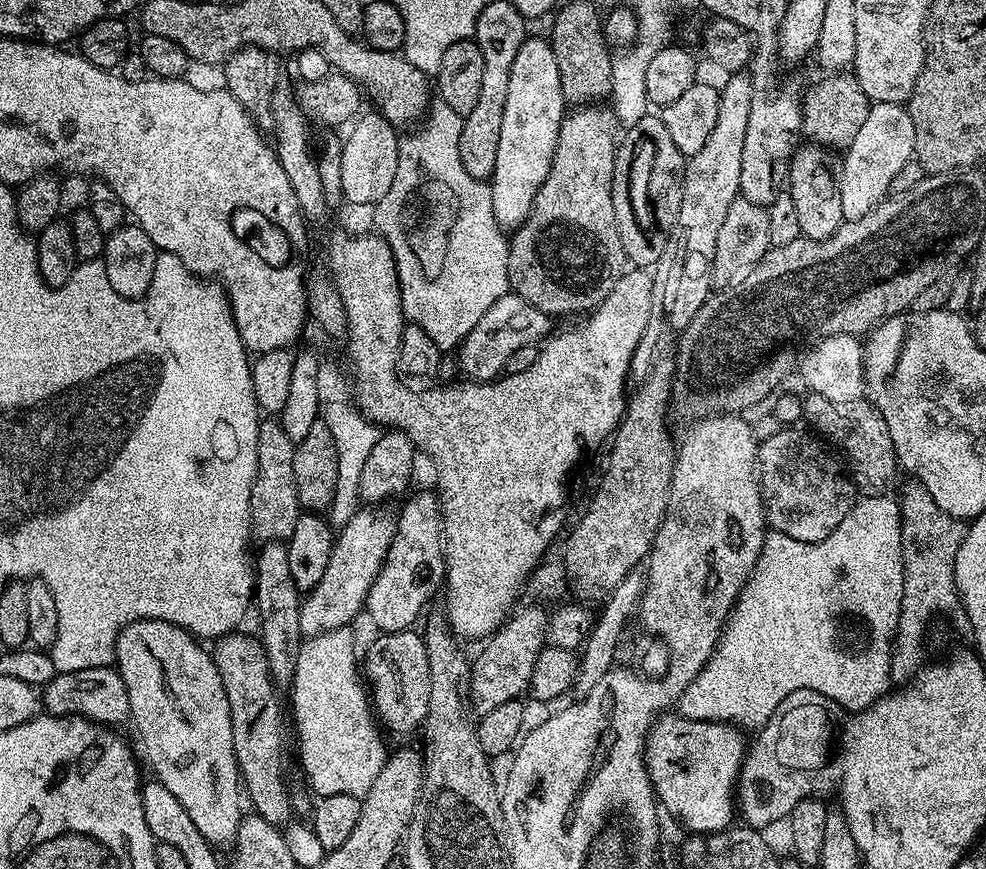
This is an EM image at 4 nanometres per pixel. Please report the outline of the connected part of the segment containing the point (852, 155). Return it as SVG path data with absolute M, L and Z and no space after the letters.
M873 103L869 112L861 119L858 135L846 150L846 160L843 170L840 170L840 197L842 212L846 222L864 219L881 201L885 200L891 191L890 187L900 172L915 155L916 139L914 138L913 119L907 109L901 104Z

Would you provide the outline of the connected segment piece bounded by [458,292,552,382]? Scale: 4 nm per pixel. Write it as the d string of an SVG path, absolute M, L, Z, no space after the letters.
M515 292L503 296L479 319L477 326L460 345L460 366L472 382L492 382L508 366L510 356L528 345L539 345L552 332L551 317L526 302Z

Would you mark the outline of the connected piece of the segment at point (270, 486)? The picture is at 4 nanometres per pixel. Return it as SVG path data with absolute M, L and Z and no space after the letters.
M276 420L261 421L259 428L258 462L255 482L251 486L252 532L259 543L287 541L294 532L302 507L297 498L297 483L294 481L295 441L287 436L282 425Z

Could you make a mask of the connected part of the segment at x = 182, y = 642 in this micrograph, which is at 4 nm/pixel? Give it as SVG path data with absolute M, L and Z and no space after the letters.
M136 620L132 624L128 624L118 634L116 639L116 658L114 667L120 673L122 682L128 691L128 701L130 702L131 723L136 723L136 732L140 735L140 740L144 743L144 752L148 755L148 760L152 763L155 779L162 782L162 786L166 786L166 790L170 790L170 794L174 794L174 798L178 798L178 802L182 802L182 810L186 810L186 814L190 814L190 822L194 822L194 826L198 826L198 834L202 834L202 838L206 838L206 842L213 846L225 844L231 845L236 839L236 831L240 825L240 817L242 809L240 809L240 796L242 800L242 781L240 779L240 768L236 765L236 755L234 754L234 730L230 726L230 702L226 698L226 690L222 686L222 678L218 674L218 666L214 656L211 656L206 649L203 648L201 641L193 636L186 628L179 628L176 624L171 624L166 620Z

